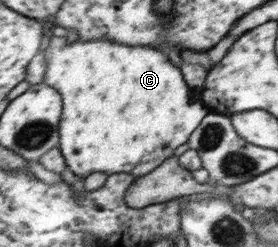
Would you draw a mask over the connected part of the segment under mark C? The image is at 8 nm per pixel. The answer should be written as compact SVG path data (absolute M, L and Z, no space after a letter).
M49 34L43 57L46 62L43 81L59 90L64 103L59 148L67 166L81 178L93 173L148 175L173 157L177 147L188 143L191 134L211 113L205 105L196 103L194 91L185 83L181 69L159 48L131 47L111 40L77 39L67 44L66 38Z

